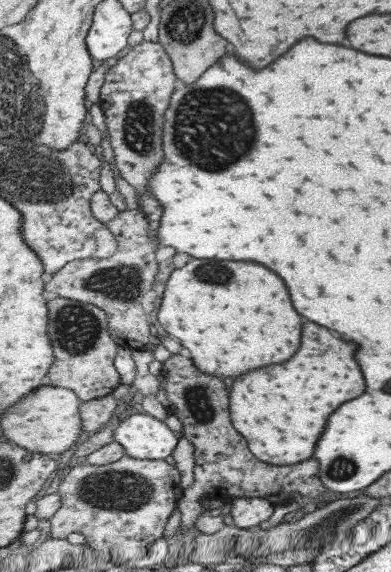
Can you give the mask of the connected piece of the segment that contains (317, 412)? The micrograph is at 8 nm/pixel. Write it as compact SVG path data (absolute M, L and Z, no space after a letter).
M308 322L302 350L286 364L254 370L236 380L232 388L232 417L259 459L276 466L298 464L314 458L316 444L328 418L342 404L366 392L366 380L354 358L356 344L336 338L328 328Z

